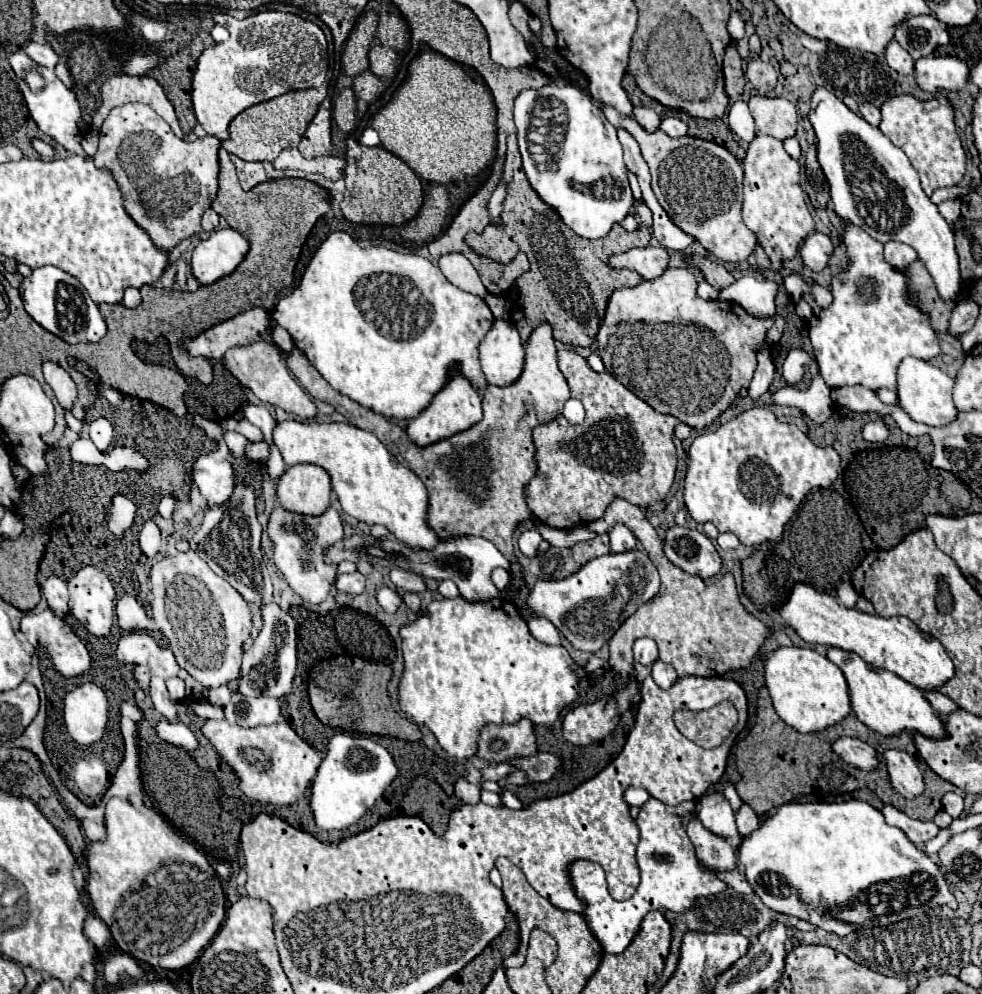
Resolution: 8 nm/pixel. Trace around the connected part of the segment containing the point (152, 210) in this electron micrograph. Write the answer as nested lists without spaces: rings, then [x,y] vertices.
[[[125,104],[107,116],[99,134],[99,150],[93,156],[97,168],[109,168],[113,178],[117,180],[125,204],[125,212],[145,228],[147,236],[153,240],[157,248],[163,252],[171,252],[179,242],[185,238],[201,232],[201,216],[211,206],[217,194],[217,174],[219,174],[219,160],[217,150],[221,142],[213,136],[205,136],[203,140],[187,142],[179,140],[169,124],[157,116],[145,104]]]

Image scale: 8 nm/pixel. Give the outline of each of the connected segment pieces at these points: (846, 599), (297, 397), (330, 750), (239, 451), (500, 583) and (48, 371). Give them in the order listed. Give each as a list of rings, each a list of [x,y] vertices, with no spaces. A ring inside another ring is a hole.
[[[841,584],[839,590],[837,590],[837,598],[839,598],[839,602],[841,602],[843,606],[853,608],[855,602],[857,602],[857,598],[859,598],[859,594],[853,590],[851,584]]]
[[[255,342],[255,344],[247,344],[247,346],[237,346],[231,348],[225,354],[225,362],[229,372],[247,388],[251,388],[255,392],[255,396],[261,402],[269,402],[273,406],[283,408],[289,414],[295,414],[299,418],[315,418],[317,416],[317,404],[313,402],[313,398],[303,390],[303,386],[289,374],[287,364],[281,358],[279,348],[275,348],[271,342]]]
[[[335,734],[327,744],[327,754],[317,768],[311,786],[311,810],[315,824],[321,830],[345,830],[355,826],[365,812],[381,798],[383,790],[397,774],[391,754],[369,736]]]
[[[225,432],[225,442],[233,456],[245,456],[245,448],[249,446],[249,440],[245,436],[241,436],[239,432]]]
[[[497,568],[497,570],[493,570],[493,584],[503,592],[505,588],[510,583],[510,574],[507,570],[503,568]]]
[[[53,362],[43,364],[43,374],[45,374],[45,380],[49,382],[49,386],[53,388],[53,394],[59,400],[61,408],[65,412],[71,412],[73,400],[77,396],[77,388],[75,388],[75,382],[71,380],[71,376],[59,364],[53,364]]]

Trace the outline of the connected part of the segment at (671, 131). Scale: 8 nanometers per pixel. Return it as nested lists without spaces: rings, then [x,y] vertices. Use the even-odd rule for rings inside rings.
[[[665,118],[661,122],[661,130],[671,138],[681,138],[687,134],[687,126],[679,118]]]

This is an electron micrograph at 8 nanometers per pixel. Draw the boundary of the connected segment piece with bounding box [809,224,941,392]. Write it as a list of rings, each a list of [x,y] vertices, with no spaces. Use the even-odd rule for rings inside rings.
[[[845,226],[843,234],[843,244],[847,246],[847,256],[851,260],[849,268],[833,278],[831,292],[833,292],[833,304],[829,308],[823,308],[809,320],[809,338],[813,346],[813,356],[811,360],[817,362],[819,374],[823,376],[825,384],[829,388],[841,388],[841,386],[863,386],[873,392],[879,388],[889,388],[897,390],[897,368],[903,358],[913,356],[919,360],[933,360],[941,348],[939,348],[939,338],[937,332],[931,328],[929,318],[907,300],[907,282],[905,276],[899,274],[895,268],[891,268],[885,258],[883,258],[883,244],[873,240],[865,230],[857,226]],[[871,282],[873,286],[873,296],[861,294],[863,286]]]

